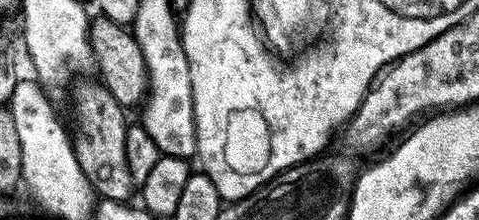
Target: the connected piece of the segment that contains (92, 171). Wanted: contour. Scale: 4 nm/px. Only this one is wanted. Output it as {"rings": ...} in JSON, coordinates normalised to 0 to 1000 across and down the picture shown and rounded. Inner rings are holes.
{"rings":[[[171,373],[154,427],[154,573],[150,641],[159,727],[196,841],[198,886],[269,923],[271,877],[282,877],[284,836],[276,818],[276,782],[267,782],[267,691],[263,686],[263,541],[265,505],[225,418],[219,391],[188,373]]]}

